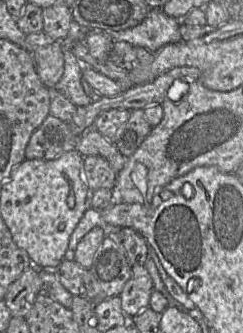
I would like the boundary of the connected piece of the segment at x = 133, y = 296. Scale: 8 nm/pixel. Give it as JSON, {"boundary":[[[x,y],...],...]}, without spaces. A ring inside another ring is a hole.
{"boundary":[[[144,265],[132,267],[132,275],[120,293],[121,307],[127,316],[135,316],[149,307],[154,290],[152,278]]]}

